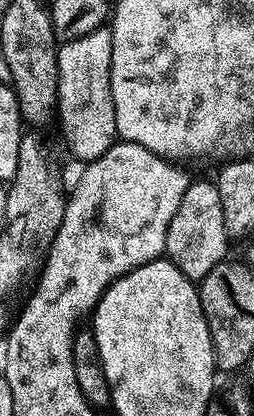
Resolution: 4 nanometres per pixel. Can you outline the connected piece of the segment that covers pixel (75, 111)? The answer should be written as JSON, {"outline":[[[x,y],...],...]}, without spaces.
{"outline":[[[103,26],[84,34],[84,38],[67,40],[58,49],[58,104],[56,114],[62,122],[62,134],[70,152],[81,162],[100,158],[119,139],[116,130],[116,106],[112,102],[112,38],[109,27]]]}

